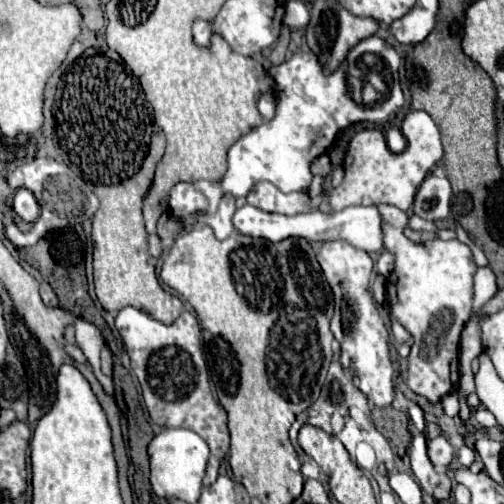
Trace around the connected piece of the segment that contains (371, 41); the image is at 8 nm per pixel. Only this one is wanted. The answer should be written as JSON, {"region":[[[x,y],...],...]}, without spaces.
{"region":[[[372,35],[372,37],[368,37],[368,39],[360,41],[360,43],[350,51],[350,55],[348,55],[350,59],[348,59],[348,61],[354,61],[354,59],[362,57],[364,53],[376,53],[376,55],[384,57],[384,39],[380,39],[380,37],[376,37],[376,35]]]}

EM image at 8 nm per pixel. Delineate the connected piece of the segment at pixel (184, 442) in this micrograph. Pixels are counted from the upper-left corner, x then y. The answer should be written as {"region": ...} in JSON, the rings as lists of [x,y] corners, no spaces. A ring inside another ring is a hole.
{"region":[[[162,429],[148,445],[150,455],[150,485],[158,497],[174,497],[186,503],[196,503],[202,489],[206,463],[210,457],[206,441],[192,429]]]}

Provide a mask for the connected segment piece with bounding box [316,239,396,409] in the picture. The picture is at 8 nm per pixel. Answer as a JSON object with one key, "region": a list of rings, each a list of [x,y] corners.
{"region":[[[344,239],[328,241],[318,247],[318,263],[328,279],[328,285],[334,295],[334,317],[330,329],[340,343],[340,363],[354,377],[354,385],[366,395],[366,399],[382,409],[394,401],[394,377],[396,369],[390,359],[390,331],[380,315],[378,305],[374,303],[368,281],[372,273],[372,259],[366,251],[344,243]]]}

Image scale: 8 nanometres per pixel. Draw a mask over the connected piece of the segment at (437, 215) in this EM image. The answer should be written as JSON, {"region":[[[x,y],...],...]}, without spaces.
{"region":[[[428,175],[414,197],[414,215],[426,221],[446,219],[450,215],[450,181],[446,177]]]}

